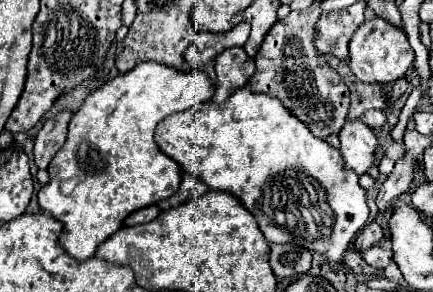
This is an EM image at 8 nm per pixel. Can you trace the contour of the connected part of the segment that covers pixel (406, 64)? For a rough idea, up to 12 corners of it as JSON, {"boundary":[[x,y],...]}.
{"boundary":[[365,20],[351,38],[359,82],[393,84],[413,52],[401,28]]}

